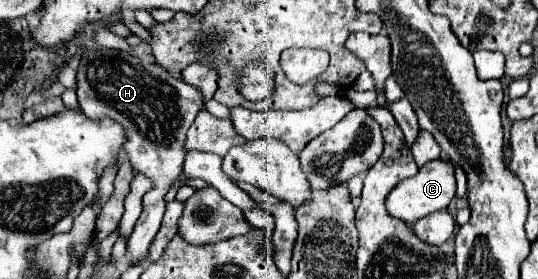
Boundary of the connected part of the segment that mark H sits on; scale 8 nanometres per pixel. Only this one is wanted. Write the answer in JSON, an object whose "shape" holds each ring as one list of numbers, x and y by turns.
{"shape":[[109,49,87,53,87,59,83,59,79,65,77,85,81,111,89,119,99,121,109,117,123,125,127,131,127,141,123,147,127,159,135,171,153,181,153,187,143,195,143,211,127,243,131,263,143,263,147,259,149,243,161,227,165,213,163,197,183,171,187,129,203,107,203,93,197,87,173,77,149,57,137,57,123,51,113,51,111,57]]}

